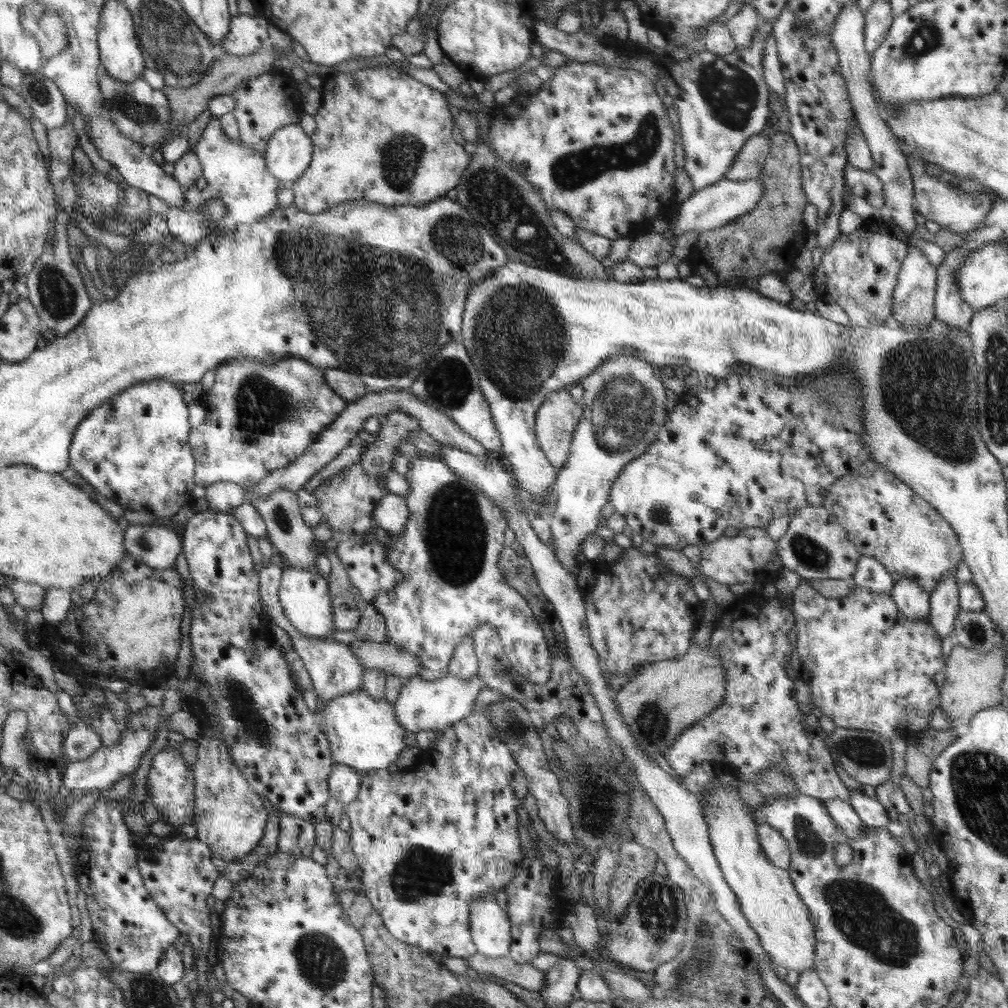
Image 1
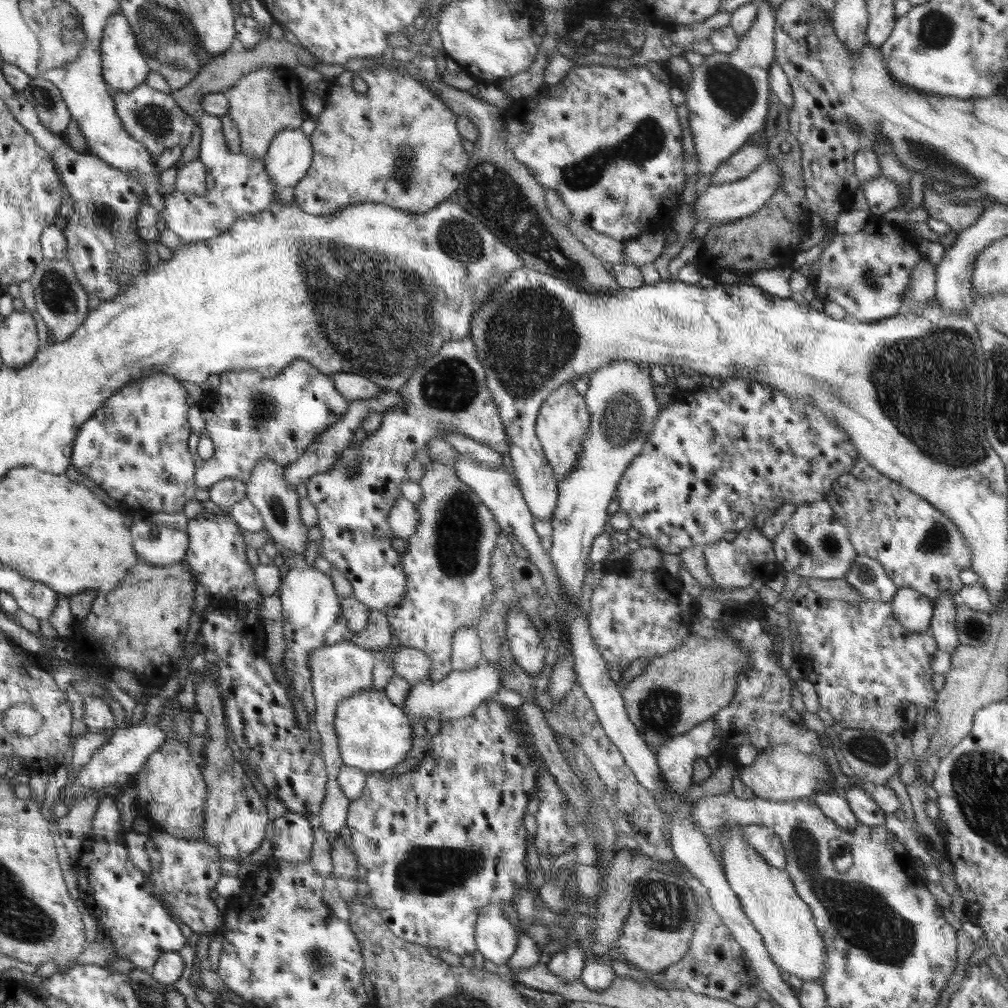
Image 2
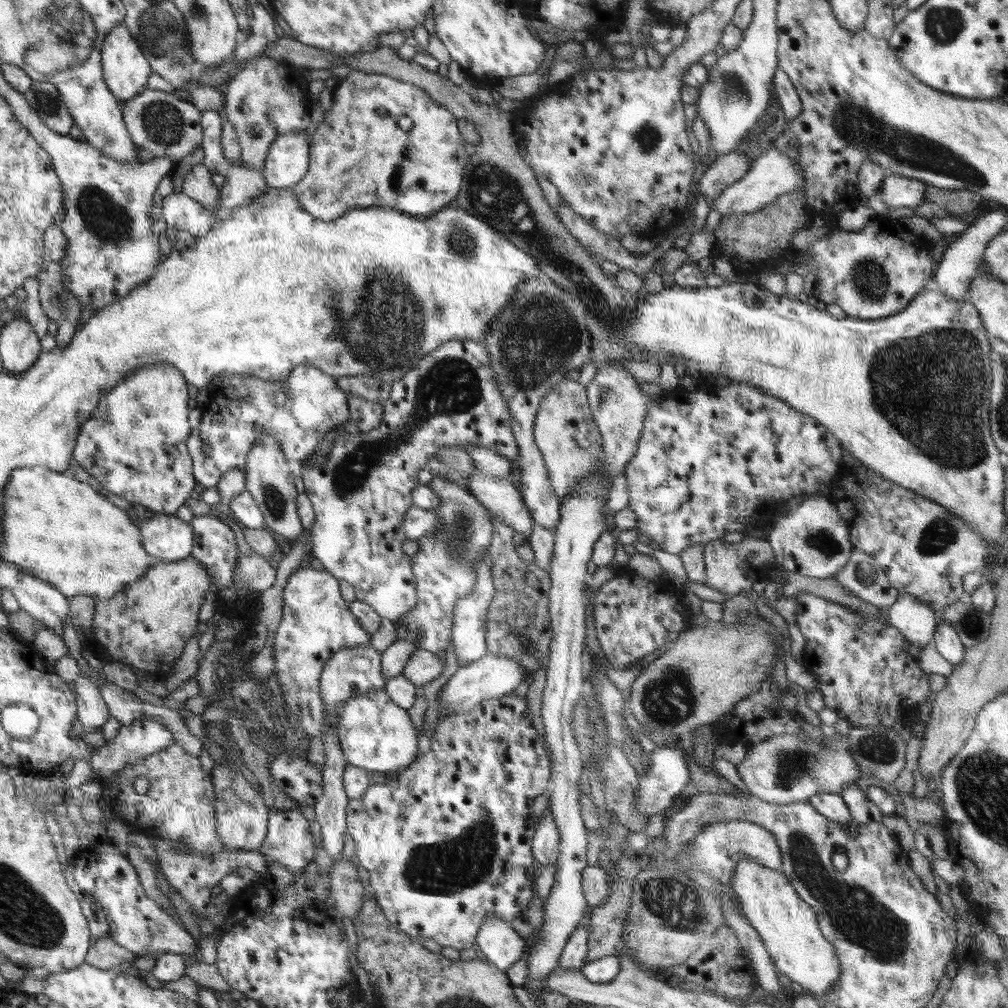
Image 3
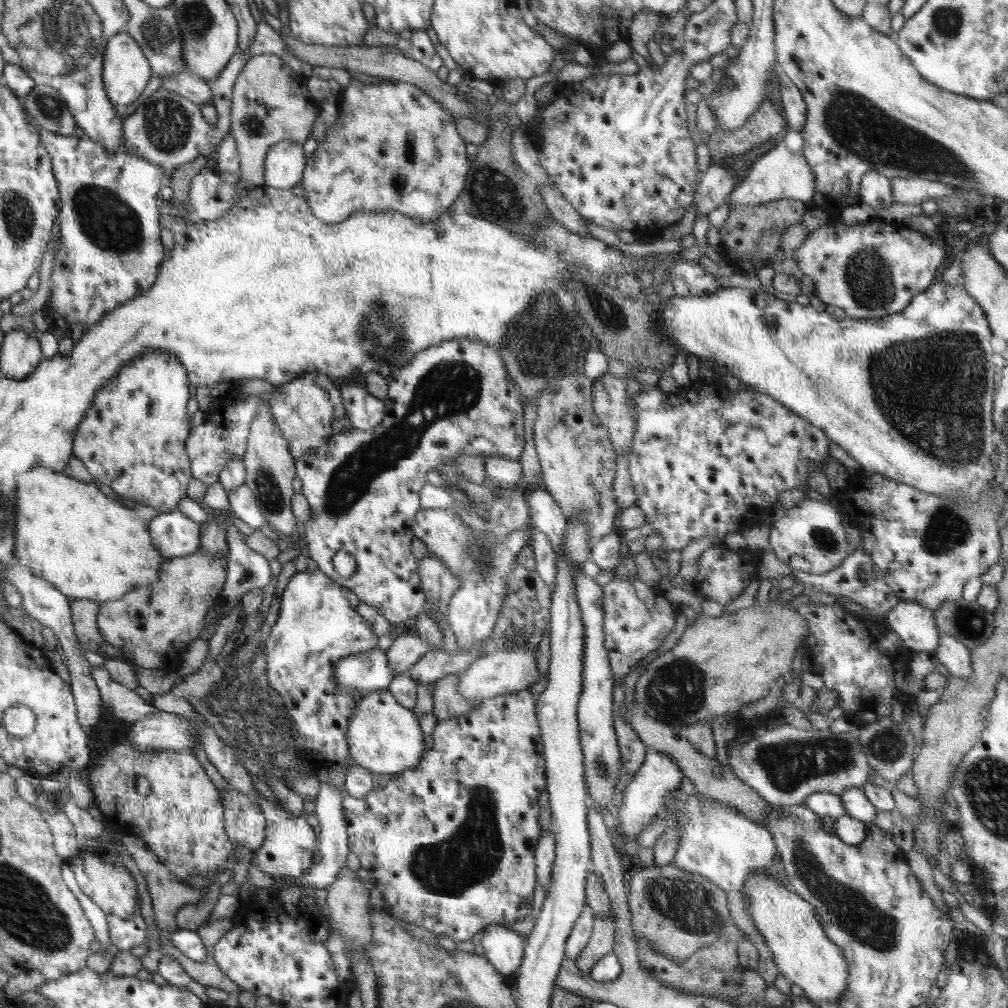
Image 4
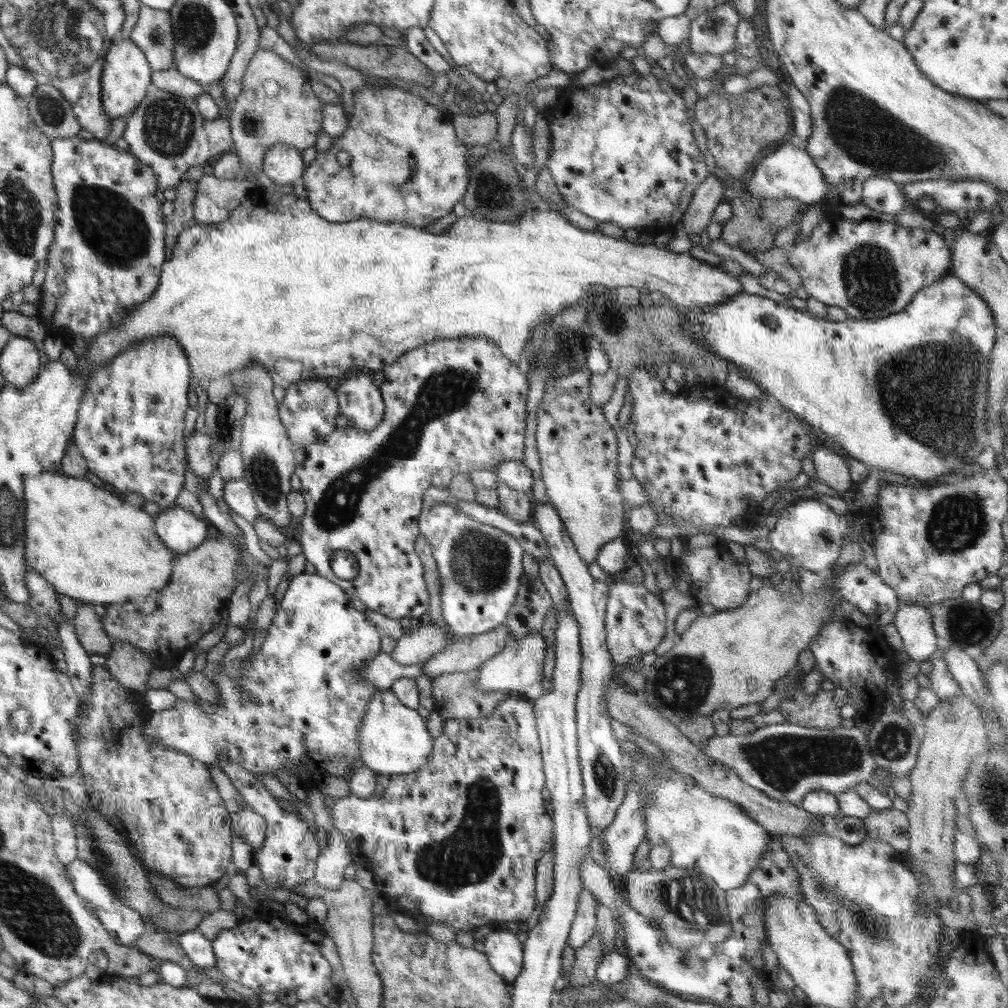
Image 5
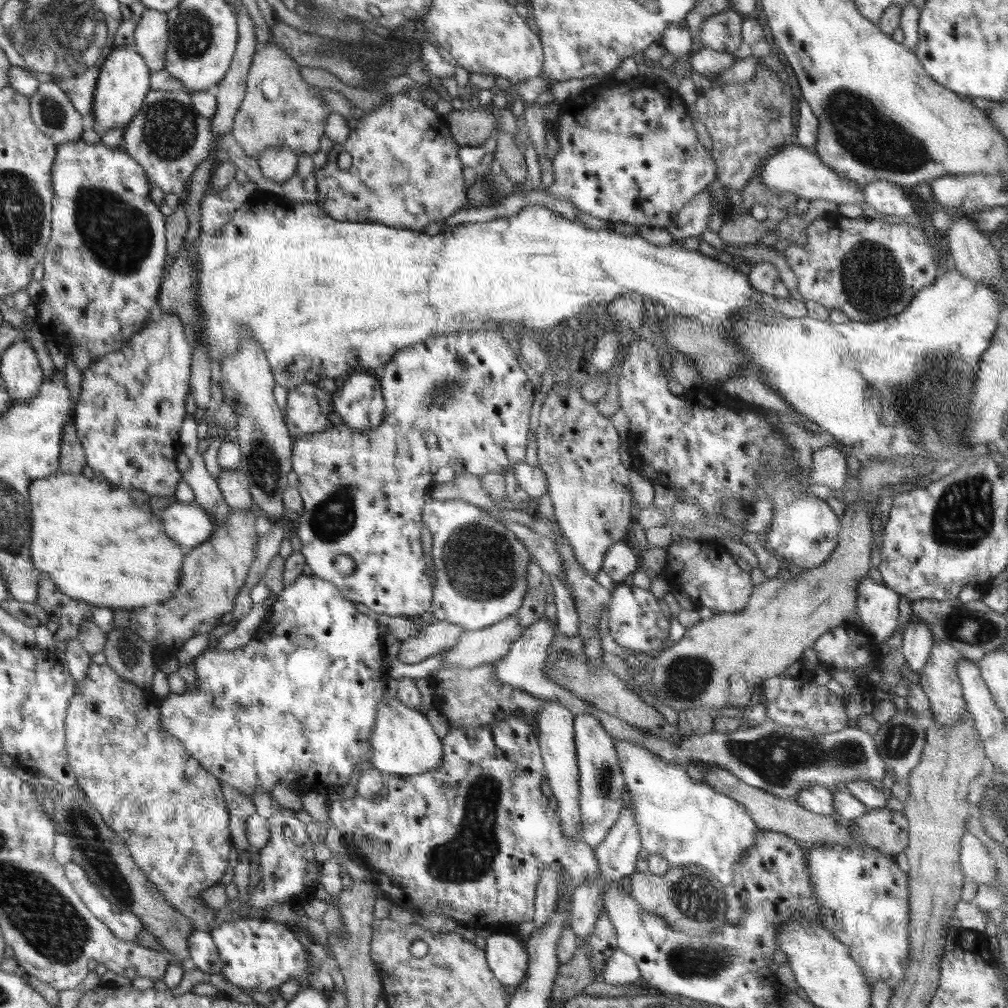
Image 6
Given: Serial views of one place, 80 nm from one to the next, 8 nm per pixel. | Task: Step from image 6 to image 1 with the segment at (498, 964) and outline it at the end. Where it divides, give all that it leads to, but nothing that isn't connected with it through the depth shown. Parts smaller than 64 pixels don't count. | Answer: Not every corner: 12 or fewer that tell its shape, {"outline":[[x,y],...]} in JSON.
{"outline":[[494,895],[470,903],[479,953],[510,952],[511,923]]}

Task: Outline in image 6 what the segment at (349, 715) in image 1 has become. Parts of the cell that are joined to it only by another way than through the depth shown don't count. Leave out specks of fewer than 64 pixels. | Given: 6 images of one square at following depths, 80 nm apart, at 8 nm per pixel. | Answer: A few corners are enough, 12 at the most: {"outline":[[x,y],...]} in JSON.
{"outline":[[380,700],[369,767],[430,772],[443,750],[426,716]]}

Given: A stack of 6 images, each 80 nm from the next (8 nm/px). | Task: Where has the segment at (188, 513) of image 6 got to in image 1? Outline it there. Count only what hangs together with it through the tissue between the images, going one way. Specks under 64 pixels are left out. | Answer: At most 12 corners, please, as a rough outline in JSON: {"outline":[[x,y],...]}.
{"outline":[[161,523],[130,525],[129,562],[173,567],[183,539]]}

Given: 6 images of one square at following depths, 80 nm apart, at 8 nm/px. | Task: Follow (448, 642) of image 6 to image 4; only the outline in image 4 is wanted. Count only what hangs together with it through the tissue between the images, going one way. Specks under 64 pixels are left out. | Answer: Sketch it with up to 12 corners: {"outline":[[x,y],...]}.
{"outline":[[414,634],[397,637],[386,655],[394,674],[429,651],[430,645]]}

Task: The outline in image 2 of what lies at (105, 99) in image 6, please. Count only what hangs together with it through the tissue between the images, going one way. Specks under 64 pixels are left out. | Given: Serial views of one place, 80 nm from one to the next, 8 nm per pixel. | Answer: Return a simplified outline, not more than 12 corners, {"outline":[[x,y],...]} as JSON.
{"outline":[[122,11],[101,40],[105,82],[130,94],[150,67]]}

